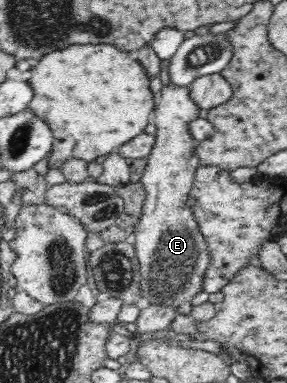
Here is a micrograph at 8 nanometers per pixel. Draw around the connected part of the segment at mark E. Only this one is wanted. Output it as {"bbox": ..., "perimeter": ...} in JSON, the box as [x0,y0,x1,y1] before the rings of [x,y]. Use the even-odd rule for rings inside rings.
{"bbox":[134,84,213,315],"perimeter":[[[168,84],[162,88],[161,97],[155,106],[156,135],[155,145],[147,158],[147,165],[141,174],[141,182],[144,184],[146,197],[142,202],[140,218],[134,225],[134,250],[139,262],[141,274],[141,295],[144,304],[162,305],[165,308],[174,308],[177,313],[190,315],[191,301],[200,292],[204,292],[204,280],[207,268],[213,261],[209,253],[204,235],[200,232],[200,225],[193,215],[192,207],[186,206],[189,192],[192,190],[193,178],[199,167],[199,160],[194,152],[198,144],[188,131],[188,124],[198,118],[200,107],[190,99],[189,88]]]}

